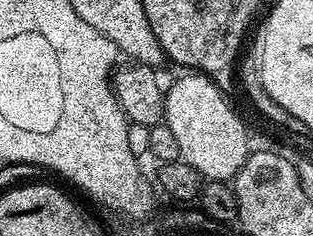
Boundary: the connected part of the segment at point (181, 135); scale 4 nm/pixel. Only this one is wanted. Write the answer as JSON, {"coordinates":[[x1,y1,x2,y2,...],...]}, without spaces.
{"coordinates":[[182,73,171,87,164,91,164,121,176,136,181,162,192,165,203,180,233,180,250,154,239,120,222,103,217,87,209,75]]}

